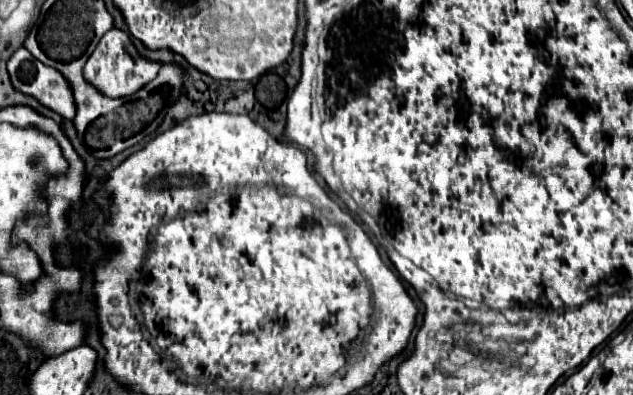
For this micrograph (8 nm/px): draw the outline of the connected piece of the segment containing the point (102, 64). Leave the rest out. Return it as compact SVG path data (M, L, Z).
M110 29L100 39L96 51L90 55L88 63L84 65L84 77L88 77L88 81L94 87L100 87L100 91L104 91L104 95L120 97L120 95L132 95L140 87L150 83L158 75L160 67L162 67L160 61L152 61L148 57L142 57L136 51L136 47L132 43L132 37L126 31Z

